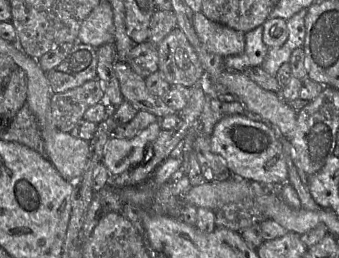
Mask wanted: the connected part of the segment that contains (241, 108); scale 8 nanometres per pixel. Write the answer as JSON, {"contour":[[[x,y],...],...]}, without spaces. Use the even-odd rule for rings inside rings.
{"contour":[[[208,92],[205,95],[205,103],[199,118],[200,132],[211,136],[215,125],[224,117],[233,114],[251,114],[240,101],[221,101],[216,92]]]}

